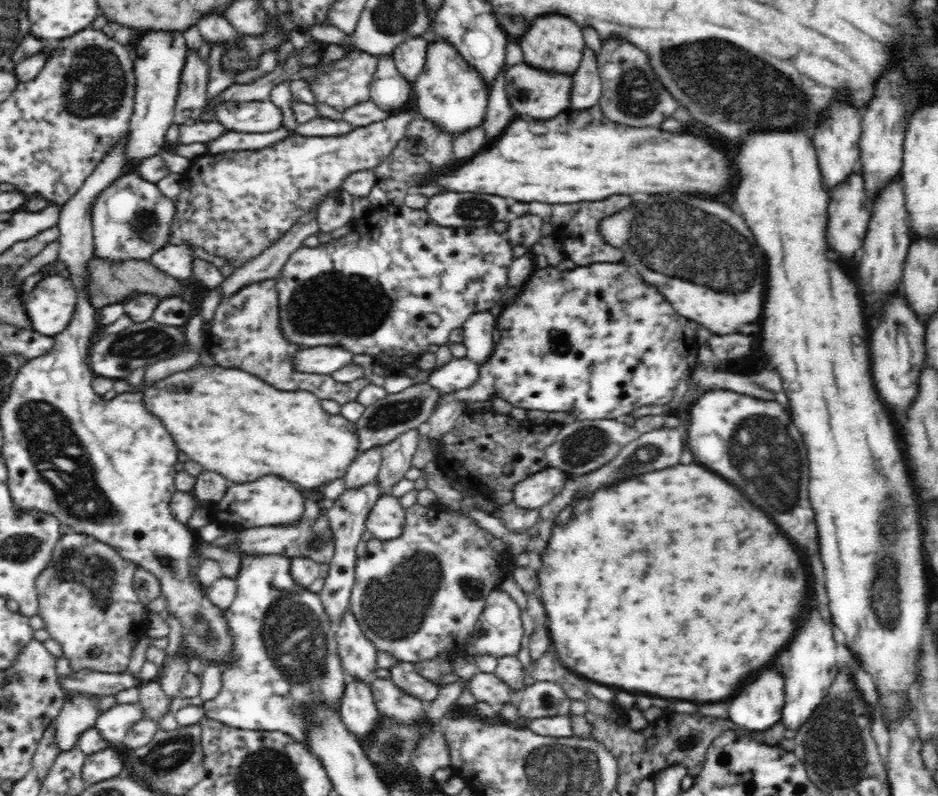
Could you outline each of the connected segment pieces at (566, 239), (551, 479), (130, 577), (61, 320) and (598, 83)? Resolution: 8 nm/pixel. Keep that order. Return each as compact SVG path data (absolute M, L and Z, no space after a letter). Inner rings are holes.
M610 196L610 198L600 200L600 202L580 202L580 210L576 212L576 216L566 226L561 227L556 234L562 243L564 256L576 265L590 265L601 261L622 263L624 252L622 252L622 249L606 243L604 237L598 231L598 226L604 218L608 218L608 216L620 212L620 210L626 210L630 204L632 204L630 196Z
M551 466L541 469L540 472L533 473L532 476L515 484L515 495L512 501L520 508L540 509L563 491L564 483L569 476L563 469Z
M68 533L56 542L51 563L37 580L39 611L37 615L44 621L44 629L50 633L50 639L60 644L64 658L68 658L73 672L93 670L94 672L126 673L132 649L136 640L132 631L139 618L145 616L148 608L138 599L133 588L135 562L120 557L103 541L96 540L87 533Z
M46 275L24 297L25 316L31 328L44 336L62 332L74 316L76 296L78 293L68 276Z
M586 45L582 58L573 75L570 108L582 110L598 105L602 95L602 80L598 70L596 53Z

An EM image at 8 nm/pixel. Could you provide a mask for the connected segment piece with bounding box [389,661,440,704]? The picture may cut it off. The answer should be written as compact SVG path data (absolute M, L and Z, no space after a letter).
M400 661L396 666L390 668L391 681L410 696L431 704L439 696L440 685L429 681L426 677L419 675L415 671L404 672L400 667Z

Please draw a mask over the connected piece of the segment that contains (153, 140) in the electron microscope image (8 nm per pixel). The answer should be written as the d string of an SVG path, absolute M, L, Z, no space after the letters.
M146 32L138 46L136 42L133 42L136 49L136 60L133 60L133 71L136 78L136 91L135 91L135 106L131 120L129 121L129 131L131 142L127 148L128 154L128 170L136 168L134 166L140 165L144 160L153 158L160 155L168 143L166 141L166 132L172 124L175 122L175 105L176 99L179 94L179 87L181 84L182 70L184 70L184 64L186 64L187 41L184 42L184 36L182 32Z

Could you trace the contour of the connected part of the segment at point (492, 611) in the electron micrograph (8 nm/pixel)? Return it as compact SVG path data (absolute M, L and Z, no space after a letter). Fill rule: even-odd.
M497 588L490 592L484 604L483 611L480 612L476 634L467 644L466 650L464 650L465 654L474 657L480 656L480 654L489 654L497 659L502 656L517 656L522 648L521 640L525 635L520 608L506 592L497 590Z

